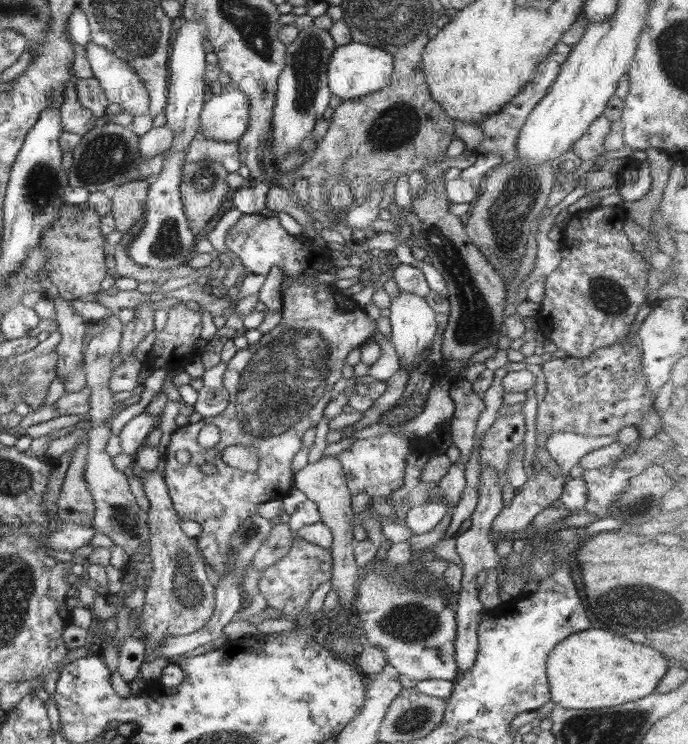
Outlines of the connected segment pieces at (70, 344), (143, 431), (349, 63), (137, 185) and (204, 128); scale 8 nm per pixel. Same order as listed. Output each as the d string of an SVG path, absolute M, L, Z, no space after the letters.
M59 294L49 295L55 302L55 313L62 340L56 347L56 374L64 383L65 392L72 394L80 392L87 386L83 371L83 353L85 327L88 325L68 300Z
M146 411L132 418L118 433L122 448L121 454L135 456L136 452L144 448L149 435L157 426L157 421L158 418L150 416Z
M354 41L338 46L332 52L327 68L327 84L331 94L344 101L378 92L388 86L394 70L393 63L394 56L375 46Z
M131 180L110 192L111 213L116 229L123 234L136 224L136 220L144 217L149 185L145 180Z
M234 83L222 87L221 94L204 103L200 113L201 134L208 140L232 142L248 128L250 101Z

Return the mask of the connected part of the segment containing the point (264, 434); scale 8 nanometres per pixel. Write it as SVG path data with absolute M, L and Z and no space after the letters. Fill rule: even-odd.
M276 217L268 218L264 222L261 219L256 227L248 231L236 233L232 232L232 229L233 227L226 233L225 244L242 261L249 273L267 277L273 267L278 267L282 269L284 279L288 278L292 282L282 293L283 307L280 323L268 333L263 334L259 342L248 345L247 348L238 349L232 359L227 362L223 385L230 393L230 398L222 414L214 418L203 418L196 424L188 423L186 426L179 426L178 430L172 434L167 449L163 450L166 461L164 478L168 494L170 494L176 512L182 519L194 520L203 528L196 538L197 548L209 564L212 579L220 579L220 576L227 574L228 563L232 559L232 546L228 546L230 537L237 532L247 518L256 514L258 504L268 502L268 500L282 500L291 492L294 485L294 473L291 466L294 456L302 448L302 437L308 429L322 421L324 410L332 401L328 397L328 392L331 391L331 386L342 377L342 367L346 363L348 352L362 346L376 330L375 320L364 309L357 307L354 302L347 302L346 296L334 284L319 283L317 278L332 260L330 249L327 246L321 249L308 237L289 234ZM206 424L212 424L220 430L220 441L214 449L202 449L198 445L200 430ZM234 444L256 448L259 464L256 472L248 473L237 470L228 467L222 461L223 449L234 446ZM179 450L190 453L189 463L178 463L176 453ZM204 463L214 464L217 472L214 475L203 474L199 466Z

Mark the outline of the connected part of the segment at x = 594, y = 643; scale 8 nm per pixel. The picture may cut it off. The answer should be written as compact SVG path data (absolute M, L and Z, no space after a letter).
M594 625L581 633L574 633L563 638L562 642L549 652L546 674L551 701L557 706L572 710L592 710L634 702L655 693L662 677L670 667L669 664L669 660L655 648Z

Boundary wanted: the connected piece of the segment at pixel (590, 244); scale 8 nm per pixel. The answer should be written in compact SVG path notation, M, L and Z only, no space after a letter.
M598 206L576 214L578 219L562 232L562 260L555 272L546 277L544 299L533 319L534 331L541 339L554 342L557 348L566 351L568 357L586 358L595 350L624 344L629 339L630 325L638 309L648 303L649 265L640 248L635 247L624 232L623 225L628 217L622 207Z

